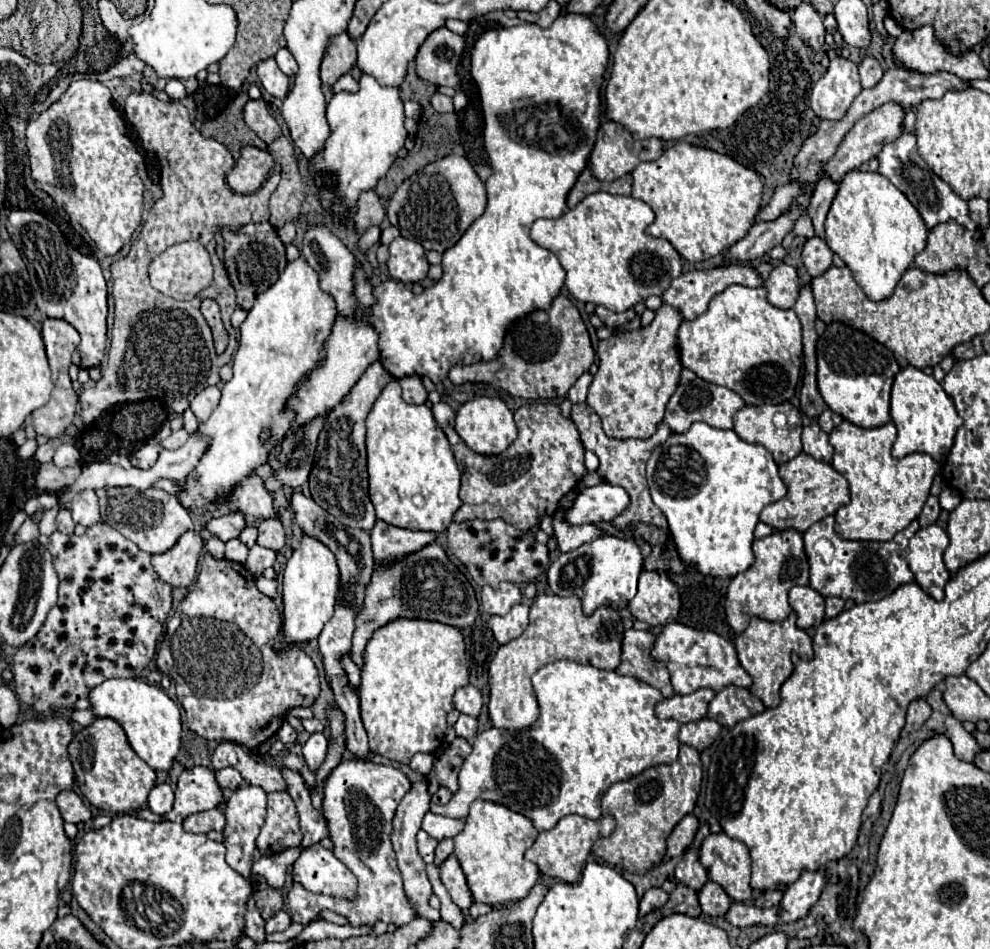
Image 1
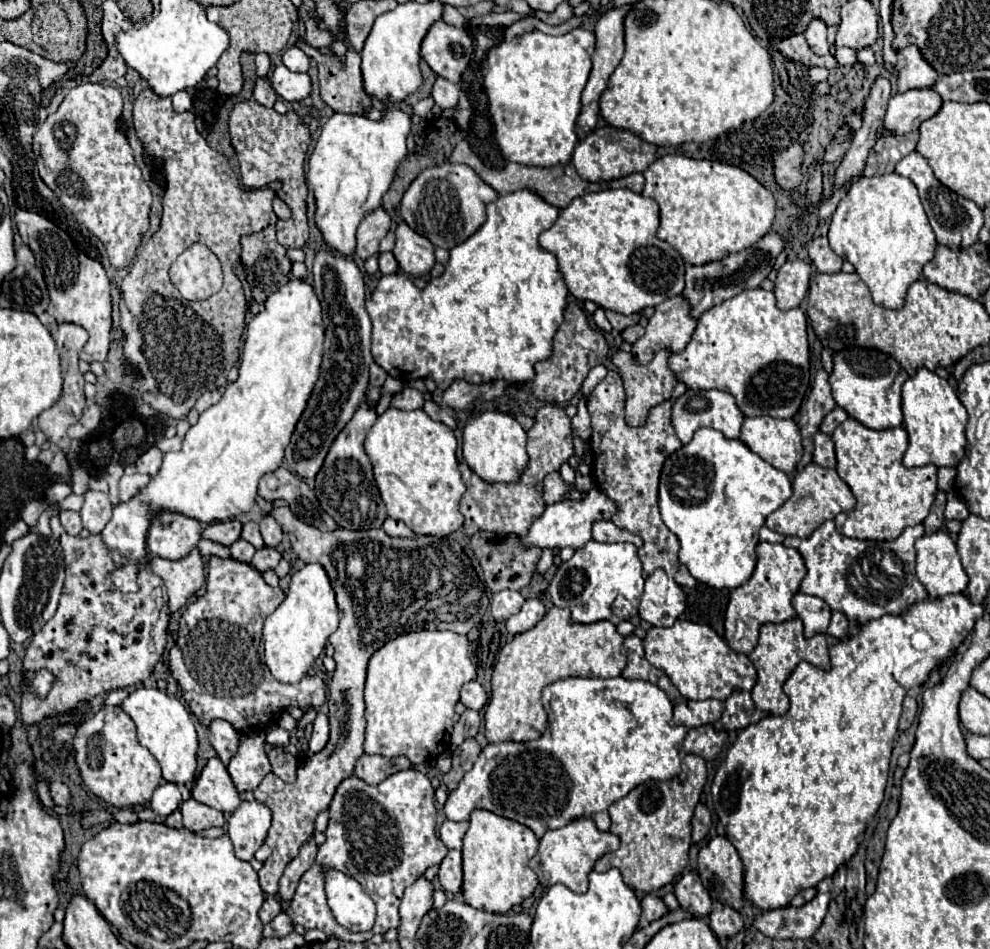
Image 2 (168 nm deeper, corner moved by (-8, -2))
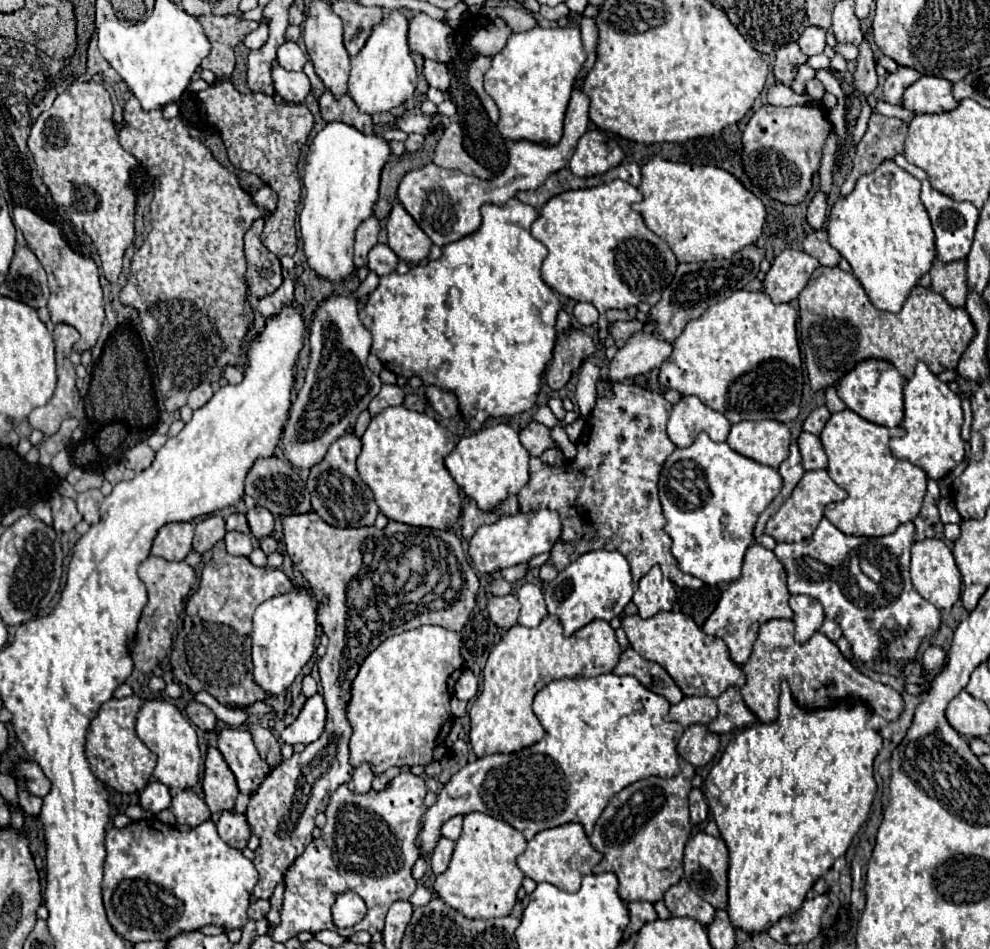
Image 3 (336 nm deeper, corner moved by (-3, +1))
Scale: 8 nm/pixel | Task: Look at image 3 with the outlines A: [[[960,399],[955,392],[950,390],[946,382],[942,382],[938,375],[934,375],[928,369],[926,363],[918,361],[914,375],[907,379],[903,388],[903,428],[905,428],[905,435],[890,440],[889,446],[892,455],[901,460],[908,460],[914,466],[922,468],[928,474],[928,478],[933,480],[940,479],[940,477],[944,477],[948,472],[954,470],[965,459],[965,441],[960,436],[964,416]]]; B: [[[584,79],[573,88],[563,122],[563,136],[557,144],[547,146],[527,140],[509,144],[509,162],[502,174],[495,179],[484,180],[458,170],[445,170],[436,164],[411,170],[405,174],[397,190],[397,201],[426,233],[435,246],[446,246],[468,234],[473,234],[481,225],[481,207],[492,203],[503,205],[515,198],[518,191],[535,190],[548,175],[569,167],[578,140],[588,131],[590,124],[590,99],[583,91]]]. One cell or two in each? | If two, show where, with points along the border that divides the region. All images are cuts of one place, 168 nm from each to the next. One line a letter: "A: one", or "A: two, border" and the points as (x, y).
A: one
B: one

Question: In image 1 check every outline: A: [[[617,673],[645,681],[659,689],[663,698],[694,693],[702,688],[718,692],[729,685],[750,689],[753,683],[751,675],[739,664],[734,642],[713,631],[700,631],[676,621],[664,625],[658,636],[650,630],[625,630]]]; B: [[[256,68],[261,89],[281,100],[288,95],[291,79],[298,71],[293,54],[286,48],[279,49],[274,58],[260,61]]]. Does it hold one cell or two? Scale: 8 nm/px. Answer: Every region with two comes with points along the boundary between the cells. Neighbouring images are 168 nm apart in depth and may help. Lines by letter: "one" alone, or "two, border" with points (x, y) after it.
A: two, border (658, 636), (654, 641), (651, 654), (668, 668), (669, 680), (674, 693)
B: two, border (274, 57), (276, 64), (291, 78)

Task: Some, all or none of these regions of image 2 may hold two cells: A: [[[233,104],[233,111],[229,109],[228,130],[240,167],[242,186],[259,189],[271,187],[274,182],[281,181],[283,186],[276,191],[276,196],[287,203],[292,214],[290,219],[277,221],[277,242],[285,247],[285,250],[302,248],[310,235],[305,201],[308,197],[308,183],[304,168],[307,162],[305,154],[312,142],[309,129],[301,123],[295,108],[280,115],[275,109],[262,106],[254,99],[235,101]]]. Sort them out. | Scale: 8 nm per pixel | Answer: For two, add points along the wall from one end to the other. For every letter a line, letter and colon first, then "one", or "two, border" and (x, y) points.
A: one

